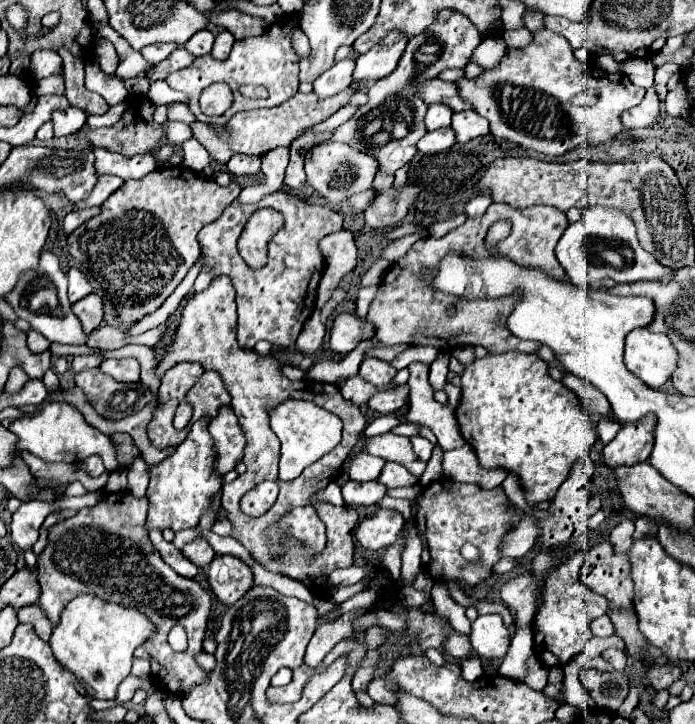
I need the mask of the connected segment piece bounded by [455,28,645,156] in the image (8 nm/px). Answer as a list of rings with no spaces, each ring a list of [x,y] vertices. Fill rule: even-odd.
[[[541,28],[533,32],[533,42],[529,46],[507,48],[505,56],[493,70],[483,70],[473,80],[463,76],[455,84],[461,98],[467,100],[477,114],[489,120],[493,136],[549,156],[561,156],[583,142],[611,142],[625,130],[619,114],[637,106],[645,96],[645,90],[635,86],[627,76],[599,70],[597,104],[585,108],[569,104],[569,98],[589,88],[589,82],[591,72],[587,70],[587,64],[575,60],[569,42],[563,36]]]

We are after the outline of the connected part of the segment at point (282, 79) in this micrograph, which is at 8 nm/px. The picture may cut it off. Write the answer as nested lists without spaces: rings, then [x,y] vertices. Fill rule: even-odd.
[[[287,14],[281,20],[277,20],[269,28],[269,32],[265,36],[257,36],[257,38],[247,38],[247,40],[235,42],[235,46],[233,46],[233,50],[231,50],[231,54],[229,54],[229,58],[225,62],[219,62],[219,60],[215,60],[213,56],[207,54],[207,56],[195,58],[191,66],[169,74],[165,78],[165,82],[173,90],[189,94],[191,96],[191,112],[195,114],[195,118],[199,122],[207,122],[207,124],[227,124],[231,120],[231,116],[241,112],[241,110],[279,106],[281,102],[289,100],[298,92],[300,84],[298,78],[298,56],[293,52],[293,48],[291,48],[291,30],[297,24],[299,24],[297,18],[293,14]],[[213,82],[225,82],[233,90],[233,106],[223,116],[217,116],[217,118],[205,116],[199,110],[199,94],[203,92],[203,88],[207,88]],[[241,84],[263,84],[269,90],[269,98],[267,100],[247,100],[237,90]]]

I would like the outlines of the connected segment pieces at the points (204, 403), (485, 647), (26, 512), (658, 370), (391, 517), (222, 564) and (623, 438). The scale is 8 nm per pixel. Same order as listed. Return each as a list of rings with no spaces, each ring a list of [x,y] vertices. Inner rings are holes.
[[[210,370],[205,371],[203,375],[199,378],[197,382],[188,392],[188,395],[185,397],[185,400],[193,406],[193,416],[190,421],[194,421],[194,417],[201,416],[201,412],[207,411],[207,418],[213,420],[219,412],[221,406],[229,406],[229,396],[227,396],[227,390],[219,378],[217,372]]]
[[[497,614],[479,616],[471,624],[469,640],[477,655],[487,660],[503,658],[509,650],[509,630],[503,626],[501,616]]]
[[[29,500],[19,506],[19,510],[13,514],[11,520],[11,540],[13,544],[23,552],[25,556],[25,566],[33,570],[37,566],[37,556],[31,552],[31,546],[39,538],[39,528],[43,520],[51,514],[61,510],[63,504],[59,502],[41,502],[41,500]]]
[[[637,328],[625,338],[625,364],[649,388],[659,390],[677,368],[677,350],[665,334]]]
[[[377,510],[375,514],[365,516],[359,522],[355,538],[363,550],[377,552],[391,546],[397,540],[403,524],[405,520],[397,510]]]
[[[221,554],[215,556],[209,564],[207,582],[217,600],[231,606],[253,586],[253,576],[249,566],[241,558]]]
[[[645,416],[645,420],[639,420],[637,424],[623,426],[617,436],[603,448],[605,464],[615,468],[645,462],[653,448],[653,426],[655,416]]]

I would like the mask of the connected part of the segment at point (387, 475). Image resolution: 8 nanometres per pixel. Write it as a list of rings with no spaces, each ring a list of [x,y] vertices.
[[[387,462],[385,470],[381,470],[381,476],[377,478],[377,482],[385,484],[387,488],[399,488],[399,486],[413,486],[417,484],[419,478],[411,476],[401,464],[395,462]]]

